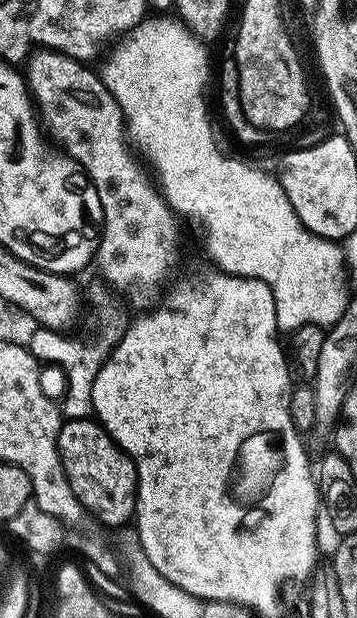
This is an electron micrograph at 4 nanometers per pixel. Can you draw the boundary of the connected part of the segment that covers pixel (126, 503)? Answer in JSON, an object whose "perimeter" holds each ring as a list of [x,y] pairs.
{"perimeter":[[[88,417],[62,421],[57,447],[65,475],[71,484],[71,492],[75,492],[86,515],[94,519],[97,517],[102,522],[98,523],[105,528],[121,526],[128,518],[130,521],[134,517],[137,508],[137,466],[125,451],[119,449],[113,437],[104,430],[100,422],[90,420]]]}

